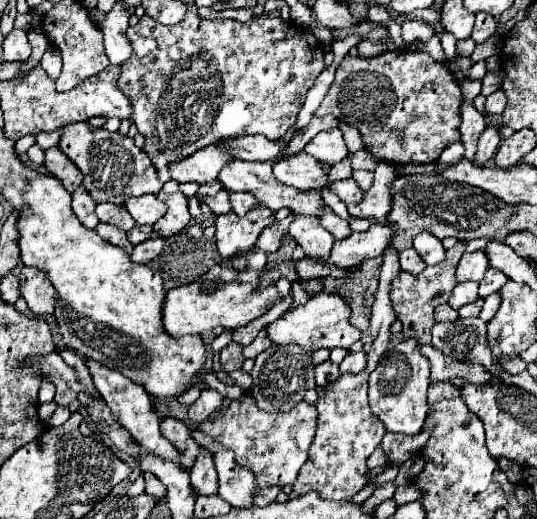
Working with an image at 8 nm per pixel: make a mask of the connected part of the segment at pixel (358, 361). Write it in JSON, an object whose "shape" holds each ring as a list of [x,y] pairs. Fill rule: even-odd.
{"shape":[[[348,352],[348,356],[340,364],[340,372],[342,374],[360,374],[366,364],[368,364],[368,358],[364,352],[356,352],[356,354]]]}

